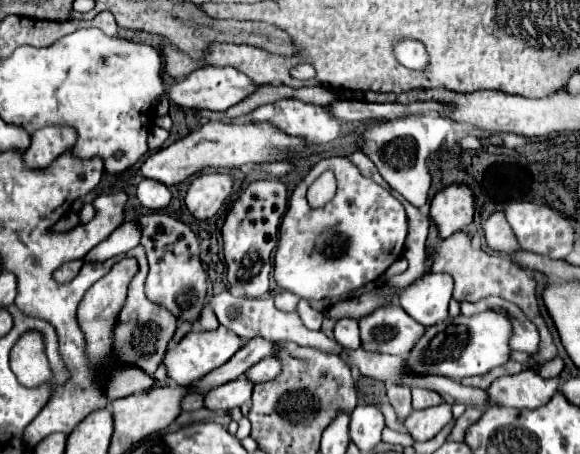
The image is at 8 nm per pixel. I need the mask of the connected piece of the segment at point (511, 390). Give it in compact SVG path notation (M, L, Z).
M523 370L515 376L499 376L489 388L493 406L507 408L539 408L551 400L559 388L559 378L541 378L533 370Z

